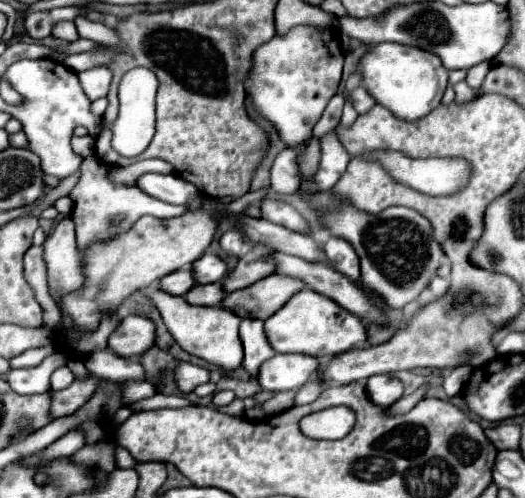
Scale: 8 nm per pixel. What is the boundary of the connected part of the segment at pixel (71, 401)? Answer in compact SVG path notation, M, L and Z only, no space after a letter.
M75 379L75 383L63 391L49 389L49 393L51 393L49 415L51 417L65 417L69 413L75 413L91 397L95 387L97 387L97 379L87 379L87 381Z

